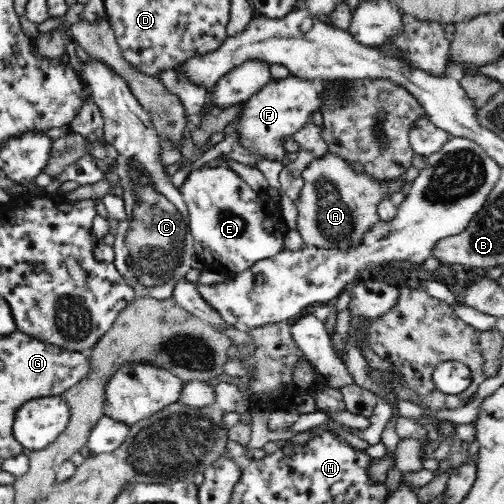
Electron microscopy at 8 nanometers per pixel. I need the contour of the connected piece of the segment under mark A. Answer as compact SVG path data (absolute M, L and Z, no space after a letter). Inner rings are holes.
M330 150L312 159L301 175L305 183L300 202L296 202L296 230L302 235L306 247L320 250L346 252L364 244L366 234L381 222L378 214L381 203L390 200L397 207L412 188L412 182L399 177L378 179L366 171L358 172L350 159Z

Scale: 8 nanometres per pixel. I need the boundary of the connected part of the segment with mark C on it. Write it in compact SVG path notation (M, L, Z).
M90 58L88 62L81 61L80 66L88 89L103 116L104 139L118 152L115 172L119 175L120 186L124 190L121 200L124 200L126 220L116 222L118 228L113 246L113 263L123 281L134 290L135 298L152 297L166 300L173 296L176 284L190 272L194 258L194 237L190 231L190 217L184 195L180 187L174 186L172 172L162 161L162 138L154 126L151 114L132 93L129 84L98 60Z

